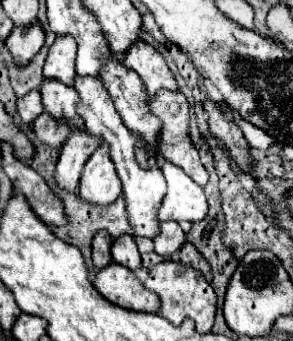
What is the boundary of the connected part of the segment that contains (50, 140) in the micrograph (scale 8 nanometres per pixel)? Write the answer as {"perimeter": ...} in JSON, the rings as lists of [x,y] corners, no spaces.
{"perimeter":[[[42,112],[36,120],[34,120],[34,132],[36,136],[48,144],[50,148],[60,148],[66,138],[70,136],[70,128],[68,124],[56,124],[56,120],[52,120],[52,116],[48,116],[46,112]]]}

